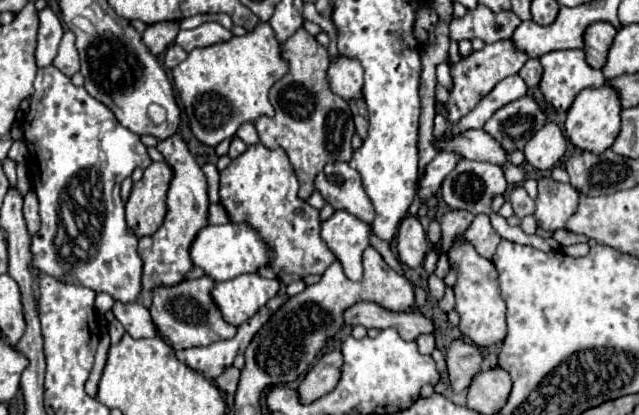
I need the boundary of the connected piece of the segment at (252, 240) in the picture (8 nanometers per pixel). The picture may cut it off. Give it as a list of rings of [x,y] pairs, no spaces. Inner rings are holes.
[[[222,224],[222,226],[206,226],[198,232],[190,246],[190,258],[194,266],[202,268],[206,276],[210,276],[214,282],[232,280],[246,272],[256,272],[260,266],[268,266],[270,256],[266,256],[264,242],[256,234],[254,228],[248,224]]]

